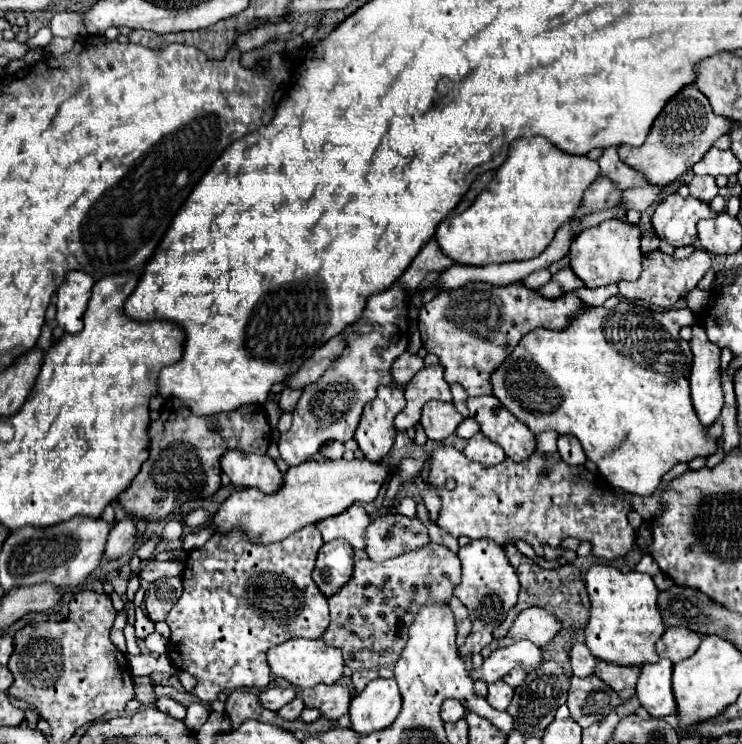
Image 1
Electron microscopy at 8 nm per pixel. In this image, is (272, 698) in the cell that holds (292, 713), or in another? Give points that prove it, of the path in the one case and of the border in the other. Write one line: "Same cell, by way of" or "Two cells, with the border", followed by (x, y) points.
Two cells, with the border (277, 712), (282, 707), (285, 707), (290, 701), (292, 701), (292, 699), (297, 695), (298, 691)

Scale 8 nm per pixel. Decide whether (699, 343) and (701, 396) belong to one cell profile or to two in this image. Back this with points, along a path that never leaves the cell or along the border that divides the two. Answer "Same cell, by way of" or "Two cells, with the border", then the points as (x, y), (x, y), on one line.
Same cell, by way of (704, 369)

